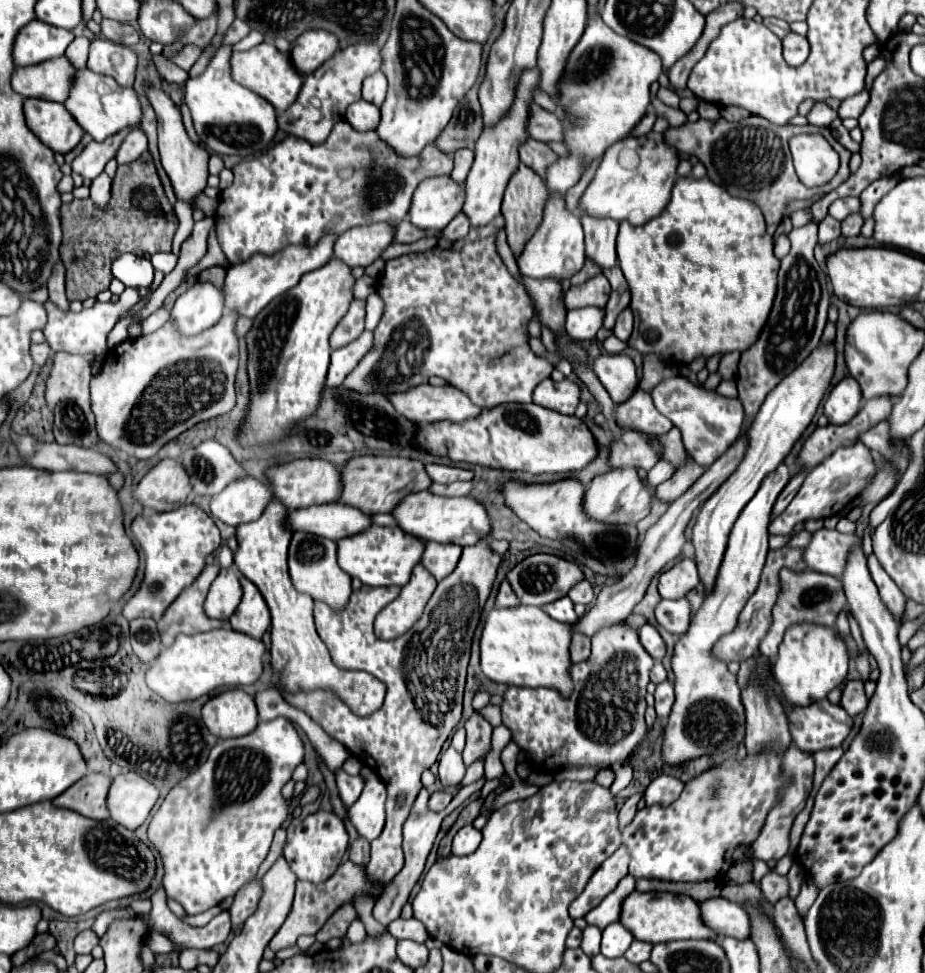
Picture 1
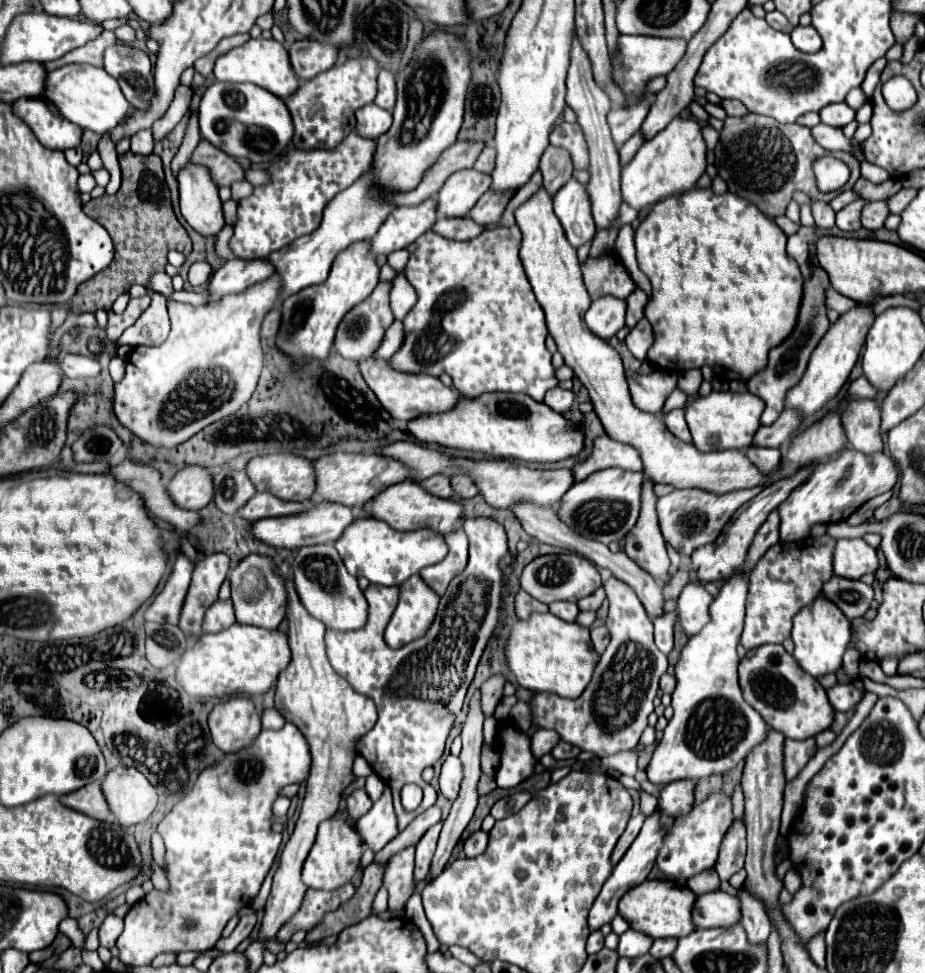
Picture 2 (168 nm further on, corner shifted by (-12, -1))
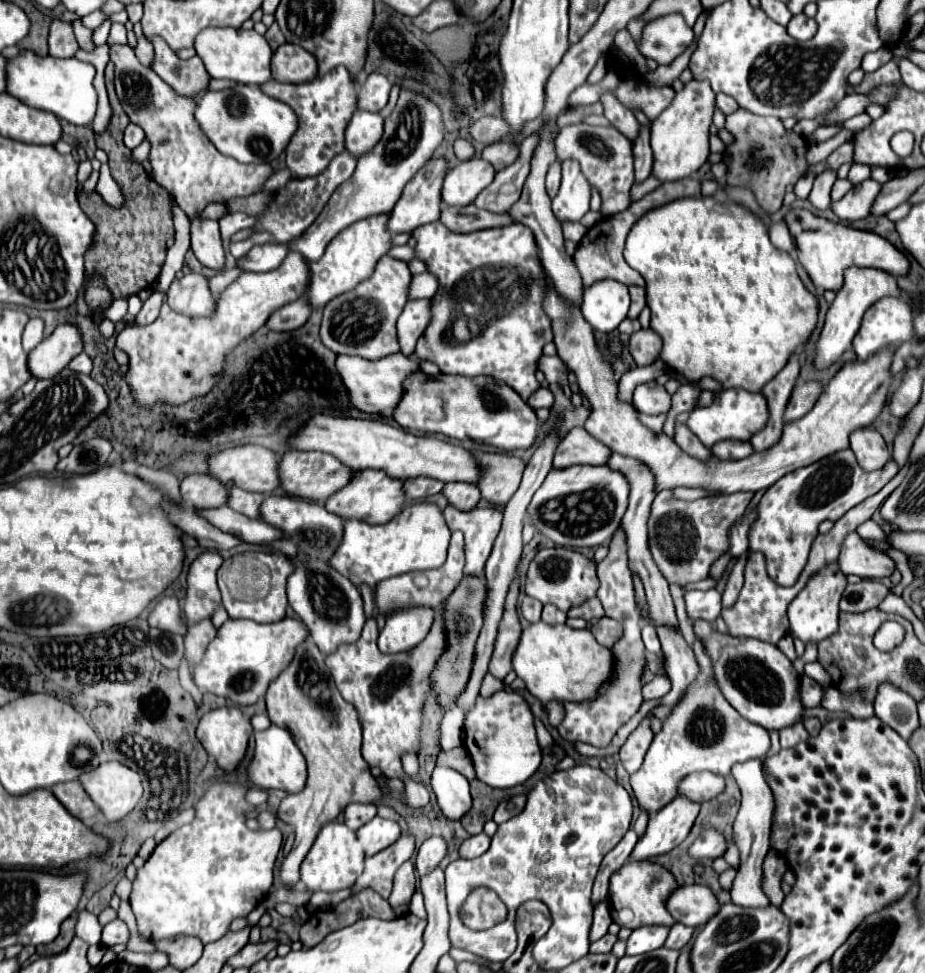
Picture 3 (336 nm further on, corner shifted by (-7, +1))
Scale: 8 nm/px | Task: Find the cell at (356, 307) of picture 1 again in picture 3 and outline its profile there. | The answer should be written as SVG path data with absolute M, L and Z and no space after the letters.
M383 256L369 280L361 282L359 288L333 298L325 306L321 324L321 342L335 354L361 356L365 360L379 360L399 352L395 322L407 302L409 280L411 274L405 262Z

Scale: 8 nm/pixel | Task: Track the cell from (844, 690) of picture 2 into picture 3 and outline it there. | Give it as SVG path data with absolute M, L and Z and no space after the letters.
M801 676L801 702L805 704L805 708L815 708L815 706L821 706L821 700L823 700L823 686L819 686L813 678L809 676Z

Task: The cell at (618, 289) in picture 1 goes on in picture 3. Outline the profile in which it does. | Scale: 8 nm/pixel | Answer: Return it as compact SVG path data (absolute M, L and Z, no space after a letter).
M631 286L629 288L629 294L631 294L631 308L629 308L629 318L637 318L639 312L643 310L645 306L645 288L641 286Z

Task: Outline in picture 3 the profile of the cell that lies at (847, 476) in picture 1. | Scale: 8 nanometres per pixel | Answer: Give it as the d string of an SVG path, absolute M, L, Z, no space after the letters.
M847 448L835 452L811 466L785 474L777 480L759 502L759 518L749 534L749 548L761 550L767 558L771 578L781 586L791 586L803 572L809 556L811 542L817 536L817 526L823 520L839 520L847 510L877 494L899 472L895 460L889 460L875 472L863 472L855 454Z

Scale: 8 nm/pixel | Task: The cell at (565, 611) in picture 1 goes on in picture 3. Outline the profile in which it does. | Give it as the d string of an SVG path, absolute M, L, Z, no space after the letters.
M545 604L543 606L543 620L549 622L549 624L561 624L561 622L567 620L567 614L553 604Z

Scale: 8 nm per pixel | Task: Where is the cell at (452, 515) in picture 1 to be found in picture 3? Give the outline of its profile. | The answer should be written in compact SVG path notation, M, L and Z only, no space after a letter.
M359 470L343 490L327 500L325 508L341 518L357 518L367 524L387 524L405 508L405 504L407 496L399 478L391 478L379 470Z

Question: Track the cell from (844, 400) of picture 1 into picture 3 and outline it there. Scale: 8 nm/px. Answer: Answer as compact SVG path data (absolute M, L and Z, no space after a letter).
M869 426L867 428L857 428L851 434L849 440L851 440L851 450L857 456L859 466L867 472L883 468L885 462L891 458L883 436Z

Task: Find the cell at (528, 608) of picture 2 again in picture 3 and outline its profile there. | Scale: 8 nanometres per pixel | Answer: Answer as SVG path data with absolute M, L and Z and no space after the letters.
M525 596L521 602L521 616L527 622L539 622L541 620L541 608L543 608L543 604L539 600Z

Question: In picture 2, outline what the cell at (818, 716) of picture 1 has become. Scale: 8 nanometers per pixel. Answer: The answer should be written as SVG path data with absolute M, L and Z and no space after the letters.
M764 644L746 652L738 666L738 684L744 700L766 720L766 724L786 738L804 740L830 728L834 710L828 702L826 690L816 678L800 670L798 662L780 646Z

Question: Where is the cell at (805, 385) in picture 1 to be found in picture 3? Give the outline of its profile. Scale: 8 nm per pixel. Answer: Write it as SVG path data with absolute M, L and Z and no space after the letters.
M849 268L845 272L845 284L837 292L837 298L833 300L833 304L829 306L829 312L825 316L825 326L823 326L817 346L815 346L813 368L817 368L817 370L829 368L851 348L851 342L861 326L863 314L883 296L901 296L895 276L889 276L887 272L881 272L875 268Z

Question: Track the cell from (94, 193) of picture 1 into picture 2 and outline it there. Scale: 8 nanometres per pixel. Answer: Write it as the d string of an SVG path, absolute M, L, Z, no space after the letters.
M106 132L102 136L102 140L98 142L98 152L100 152L104 168L110 172L110 182L106 186L106 194L116 194L120 188L120 166L118 166L116 146L114 146L114 142L110 142L110 132Z

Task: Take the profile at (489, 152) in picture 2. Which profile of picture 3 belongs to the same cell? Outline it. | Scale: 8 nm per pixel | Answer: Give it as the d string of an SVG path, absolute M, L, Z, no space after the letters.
M507 142L491 144L481 152L481 158L487 160L495 170L501 170L501 168L509 166L517 156L519 156L519 150L511 144L507 144Z

